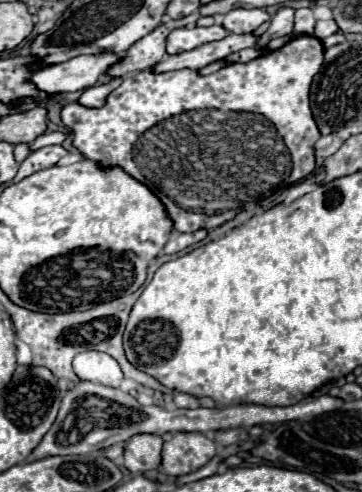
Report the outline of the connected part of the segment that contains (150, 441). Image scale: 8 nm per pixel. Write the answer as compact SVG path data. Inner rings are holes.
M151 434L131 436L131 440L127 440L125 444L125 454L123 454L125 466L135 474L151 468L159 468L161 446L163 446L161 436L151 436Z

